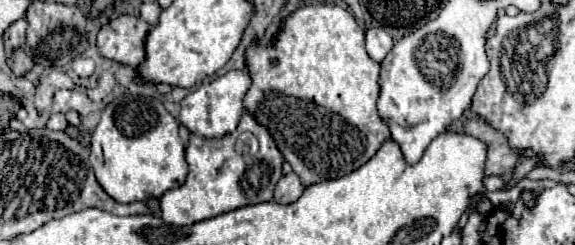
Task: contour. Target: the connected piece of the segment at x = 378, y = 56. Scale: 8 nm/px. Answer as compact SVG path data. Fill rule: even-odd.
M382 28L366 30L366 52L374 62L382 62L386 54L392 50L392 44L394 44L392 36Z

